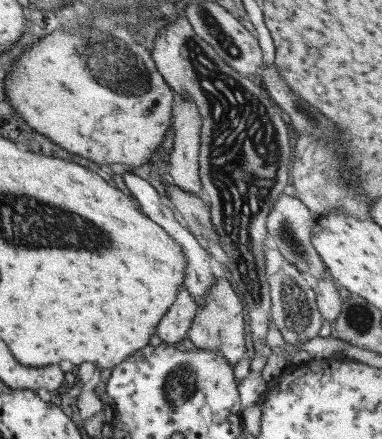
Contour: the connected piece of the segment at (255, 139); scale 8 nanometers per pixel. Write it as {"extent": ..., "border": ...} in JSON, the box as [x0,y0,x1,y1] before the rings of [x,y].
{"extent":[150,17,292,357],"border":[[[181,17],[168,24],[165,37],[158,34],[155,37],[150,55],[173,94],[190,100],[199,110],[201,194],[209,204],[211,224],[227,256],[227,277],[242,304],[247,306],[254,352],[267,357],[270,349],[265,343],[265,334],[272,304],[265,278],[264,245],[268,242],[265,220],[277,197],[288,186],[292,150],[287,126],[279,118],[280,111],[259,89],[259,81],[252,81],[225,64],[211,46],[193,32],[187,19]]]}

